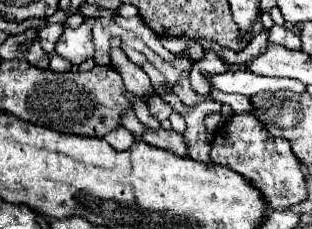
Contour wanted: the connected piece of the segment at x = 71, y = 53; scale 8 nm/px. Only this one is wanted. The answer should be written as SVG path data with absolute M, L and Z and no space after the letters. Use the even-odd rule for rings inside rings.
M87 19L77 29L71 29L71 27L65 25L63 37L55 47L55 53L63 55L73 65L81 65L83 61L87 61L95 55L95 45L93 45L93 35L91 35L91 23L89 21L91 19Z

